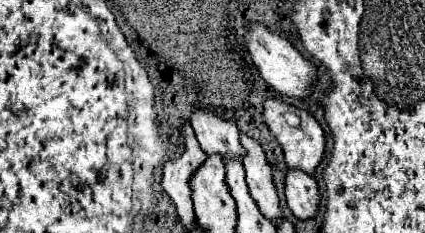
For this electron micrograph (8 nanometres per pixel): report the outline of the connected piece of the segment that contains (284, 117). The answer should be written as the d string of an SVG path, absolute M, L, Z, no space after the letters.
M275 95L275 97L267 97L263 101L263 121L269 127L269 131L273 133L273 137L279 141L279 145L283 147L285 163L293 169L301 169L301 171L313 175L313 171L319 165L323 151L325 151L325 135L323 135L321 125L315 121L315 117L299 107L283 103L283 99L279 95Z

